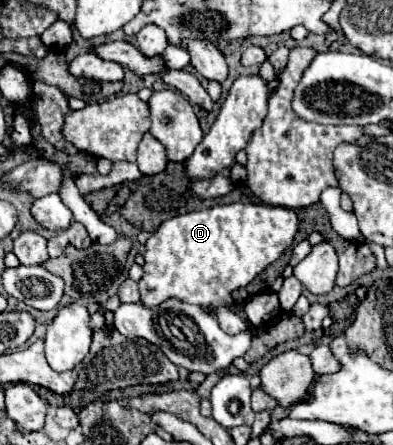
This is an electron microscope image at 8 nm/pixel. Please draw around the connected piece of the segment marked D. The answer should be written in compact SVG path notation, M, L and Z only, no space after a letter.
M225 204L169 218L145 242L143 278L137 282L141 304L157 306L169 298L211 310L223 332L235 336L251 330L237 312L231 292L247 286L259 270L275 262L297 232L297 214L291 208L269 204Z

